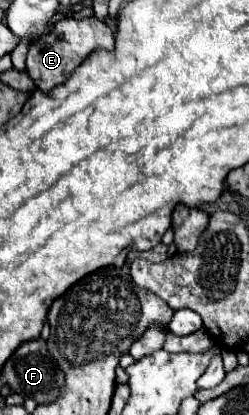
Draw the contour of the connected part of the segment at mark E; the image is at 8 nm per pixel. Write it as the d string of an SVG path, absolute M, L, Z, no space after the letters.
M68 17L68 19L58 21L54 25L52 33L48 33L42 39L30 43L28 57L26 57L26 71L32 77L32 81L36 83L36 87L40 91L48 93L54 87L68 81L70 75L74 73L74 69L80 67L82 61L98 49L114 51L114 33L112 33L112 29L96 17Z

